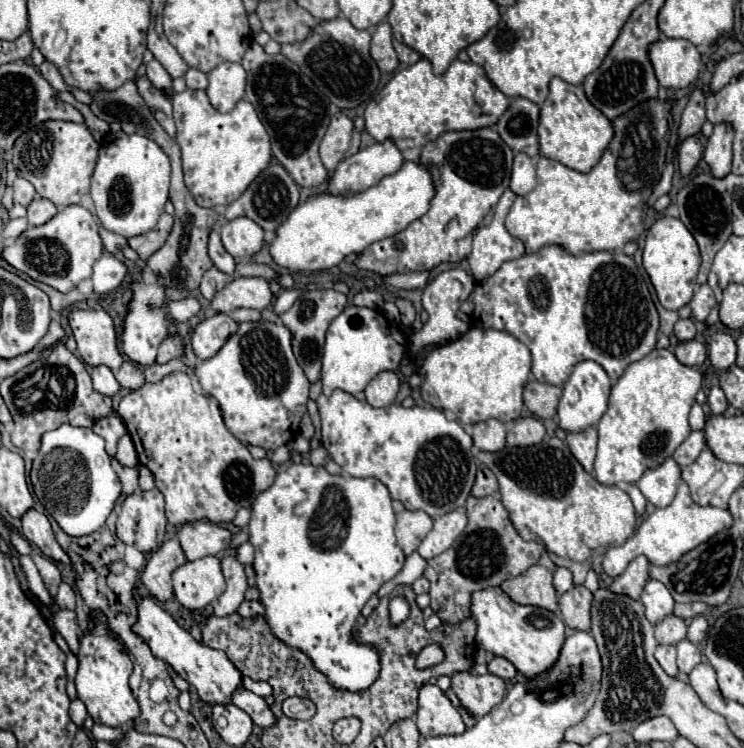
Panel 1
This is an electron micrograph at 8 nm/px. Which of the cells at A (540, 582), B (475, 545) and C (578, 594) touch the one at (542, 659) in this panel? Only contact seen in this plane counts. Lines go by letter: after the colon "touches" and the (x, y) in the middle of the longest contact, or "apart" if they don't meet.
A: touches (526, 604)
B: touches (476, 591)
C: touches (562, 620)

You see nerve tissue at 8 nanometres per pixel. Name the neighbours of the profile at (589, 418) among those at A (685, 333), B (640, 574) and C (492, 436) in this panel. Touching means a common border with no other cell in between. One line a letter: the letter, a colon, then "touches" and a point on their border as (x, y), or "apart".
A: apart
B: apart
C: apart

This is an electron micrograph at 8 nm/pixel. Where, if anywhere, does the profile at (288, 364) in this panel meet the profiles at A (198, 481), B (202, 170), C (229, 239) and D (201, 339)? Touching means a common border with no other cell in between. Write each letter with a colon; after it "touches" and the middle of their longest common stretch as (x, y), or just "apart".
A: touches (222, 416)
B: apart
C: apart
D: touches (220, 347)

